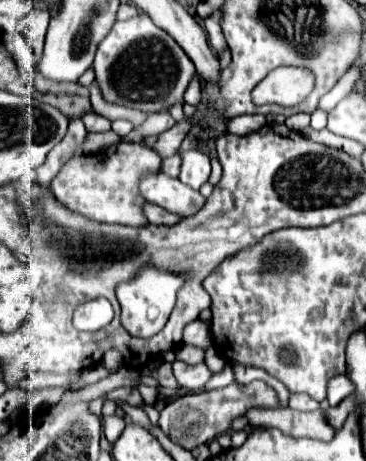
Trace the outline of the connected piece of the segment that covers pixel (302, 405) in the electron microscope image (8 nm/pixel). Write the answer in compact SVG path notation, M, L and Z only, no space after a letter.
M291 393L289 395L289 407L297 409L297 411L315 411L319 409L319 403L303 393Z

